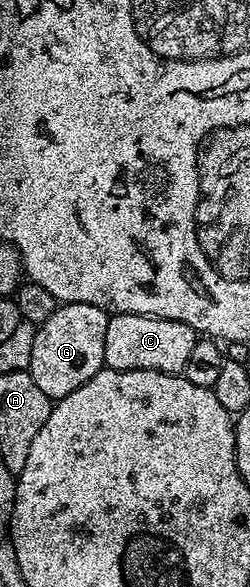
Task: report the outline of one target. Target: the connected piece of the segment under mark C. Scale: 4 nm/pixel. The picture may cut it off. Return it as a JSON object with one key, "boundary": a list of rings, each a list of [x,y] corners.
{"boundary":[[[116,313],[110,317],[108,331],[104,331],[104,365],[107,369],[143,369],[181,374],[188,363],[188,355],[192,355],[192,347],[196,347],[198,338],[199,334],[195,333],[192,327],[188,327],[188,323],[139,313]]]}

